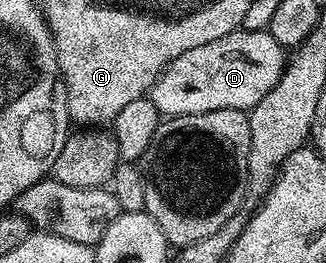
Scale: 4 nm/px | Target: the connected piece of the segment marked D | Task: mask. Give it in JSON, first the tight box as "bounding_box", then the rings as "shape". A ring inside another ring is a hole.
{"bounding_box":[149,27,288,118],"shape":[[[240,27],[229,35],[221,35],[221,39],[213,39],[213,43],[205,43],[205,47],[193,47],[193,51],[177,55],[177,59],[167,65],[166,71],[151,85],[149,99],[164,118],[188,117],[222,109],[250,111],[254,105],[261,103],[261,99],[265,99],[287,68],[288,54],[283,53],[283,45],[278,40],[283,42],[274,32],[265,29],[249,31]]]}

